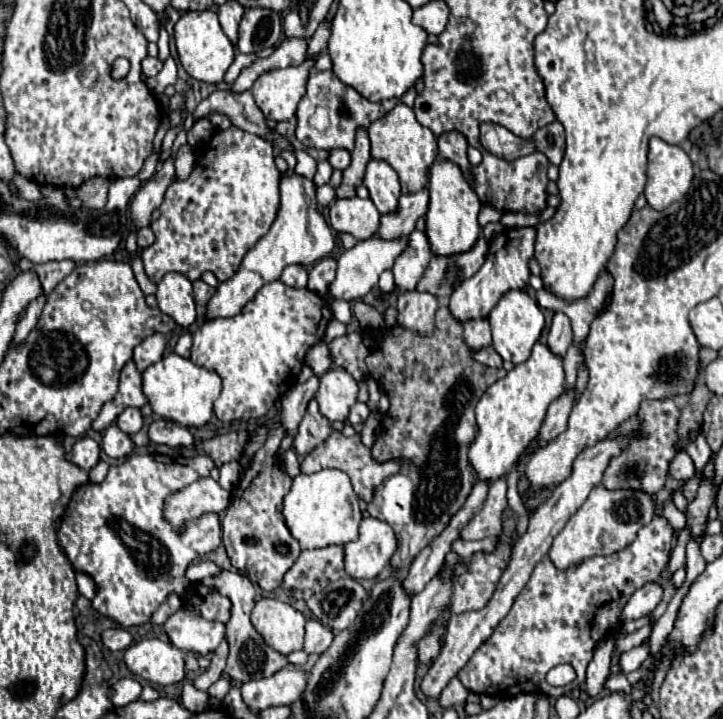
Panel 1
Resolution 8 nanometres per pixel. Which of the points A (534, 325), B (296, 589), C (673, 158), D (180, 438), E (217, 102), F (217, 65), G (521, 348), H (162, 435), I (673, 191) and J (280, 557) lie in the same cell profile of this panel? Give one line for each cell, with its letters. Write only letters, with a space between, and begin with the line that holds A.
A G
B
C I
D H
E
F
J

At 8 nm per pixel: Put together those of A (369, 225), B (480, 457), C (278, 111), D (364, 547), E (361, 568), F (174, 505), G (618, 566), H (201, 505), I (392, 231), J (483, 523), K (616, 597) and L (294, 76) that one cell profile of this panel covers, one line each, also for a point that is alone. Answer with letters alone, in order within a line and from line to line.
A
B
C L
D E
F H
G K
I
J

